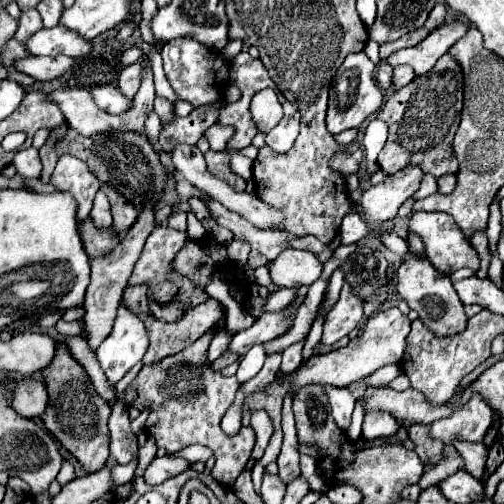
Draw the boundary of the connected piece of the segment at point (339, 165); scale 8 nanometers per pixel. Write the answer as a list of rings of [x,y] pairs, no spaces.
[[[358,149],[358,151],[352,153],[352,155],[344,155],[344,153],[340,153],[338,157],[334,157],[332,167],[338,169],[342,175],[352,175],[352,173],[358,173],[362,161],[364,161],[364,151]]]

